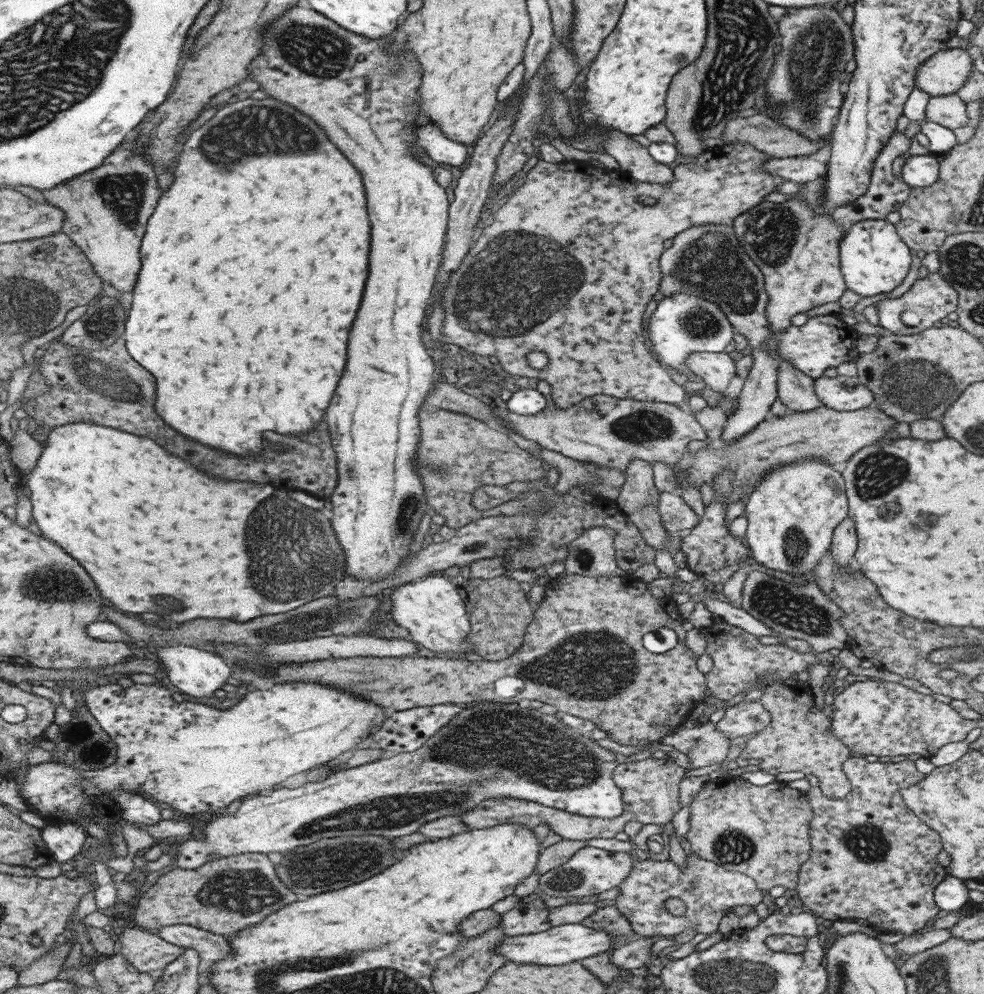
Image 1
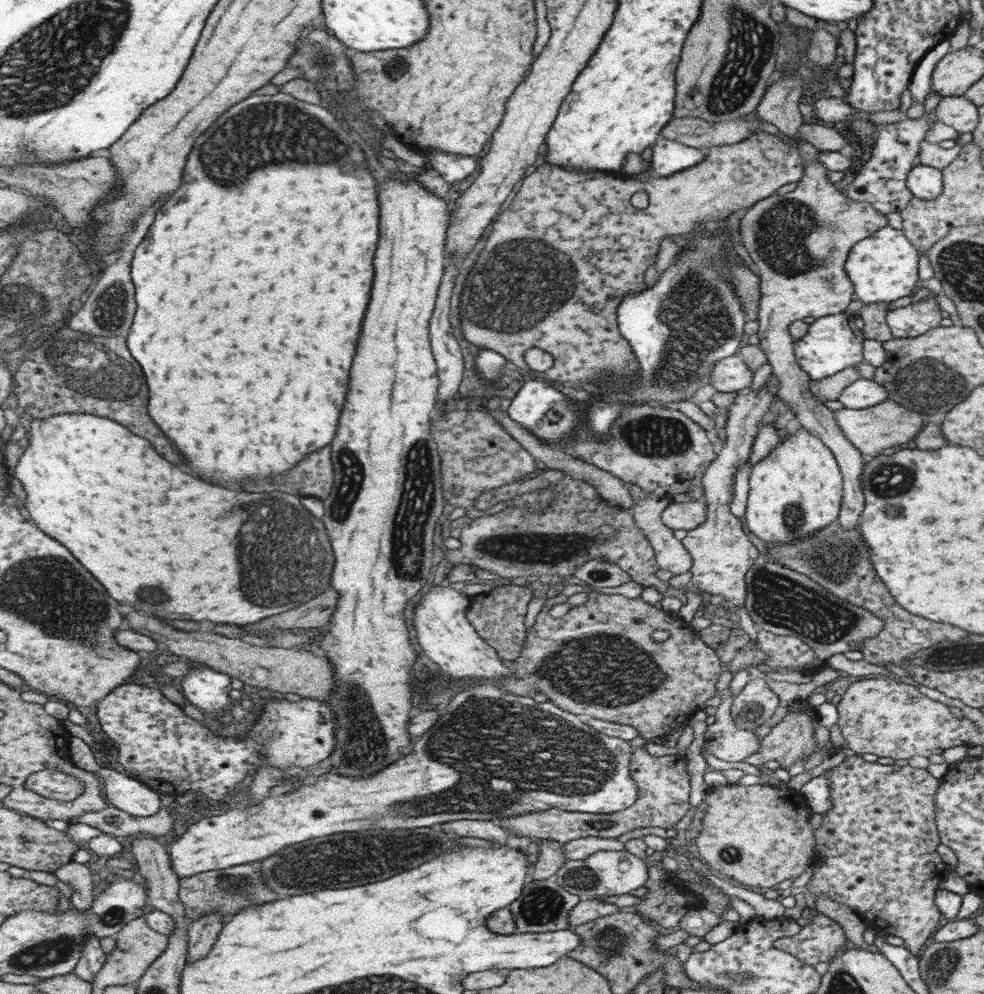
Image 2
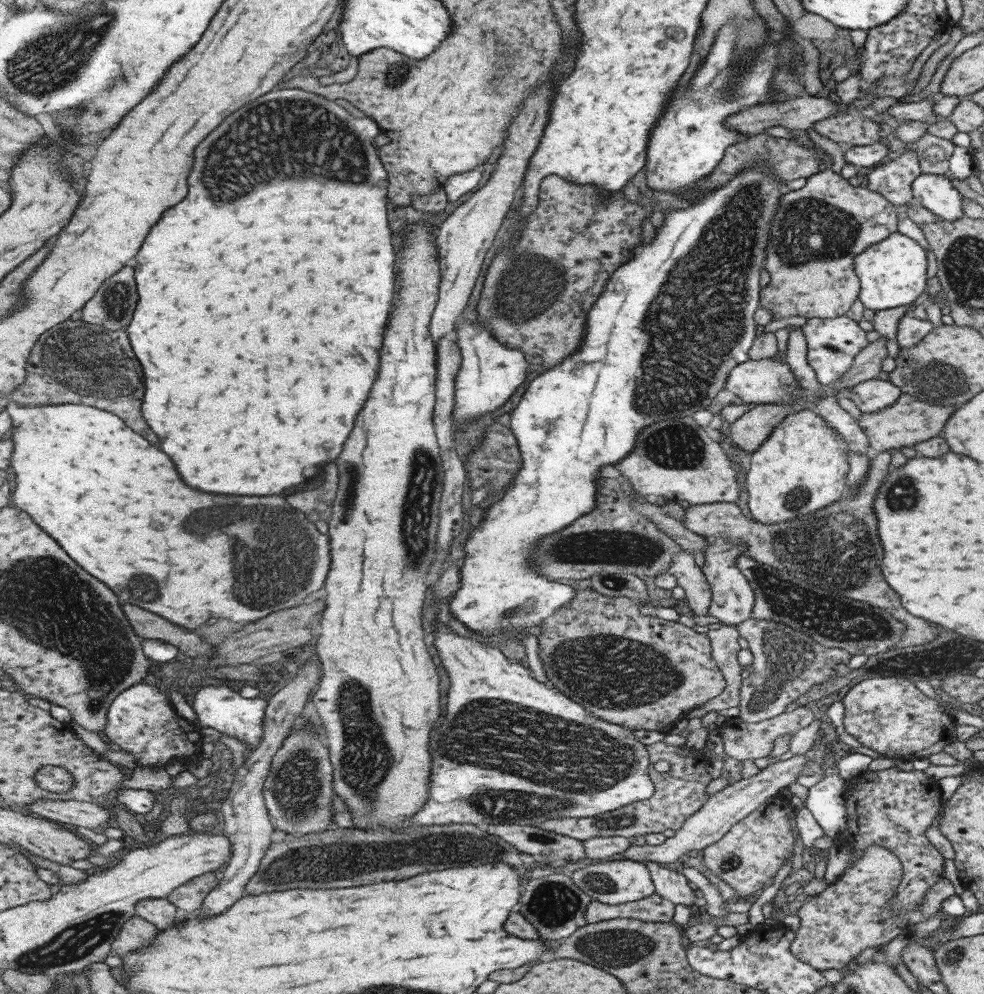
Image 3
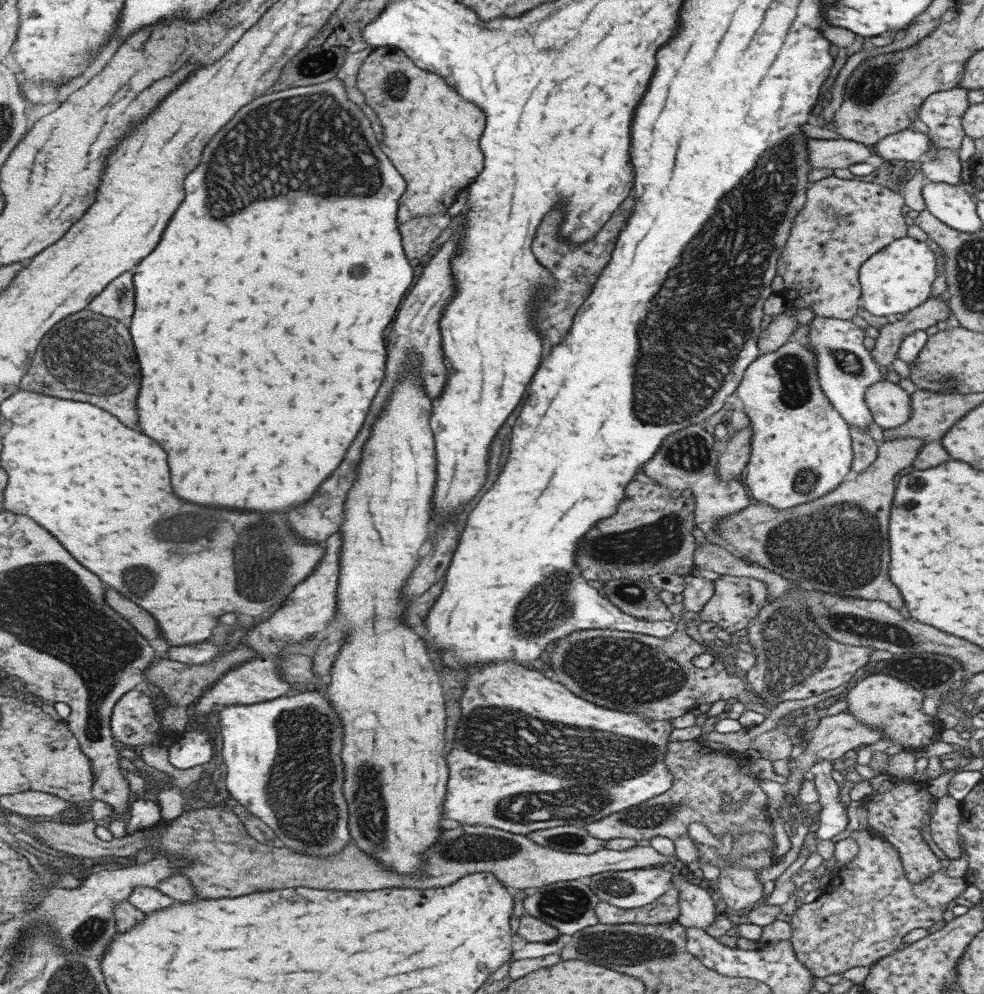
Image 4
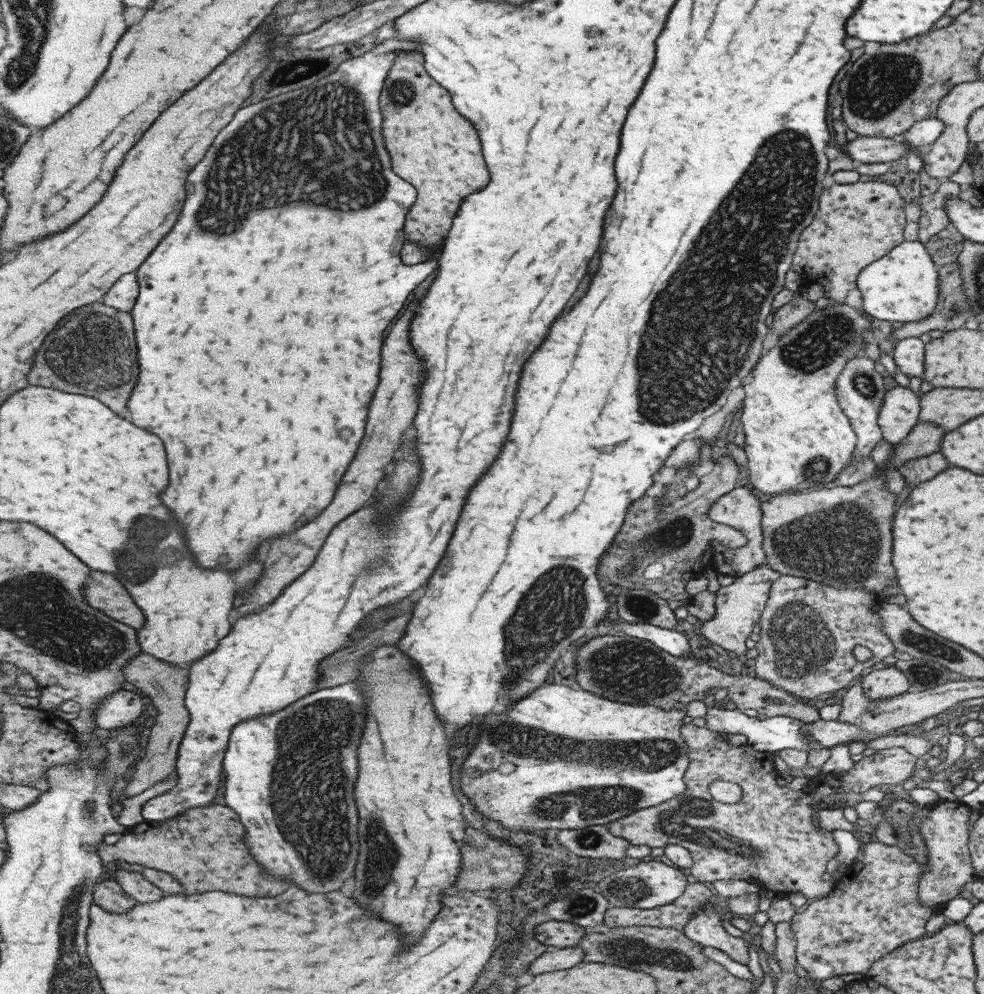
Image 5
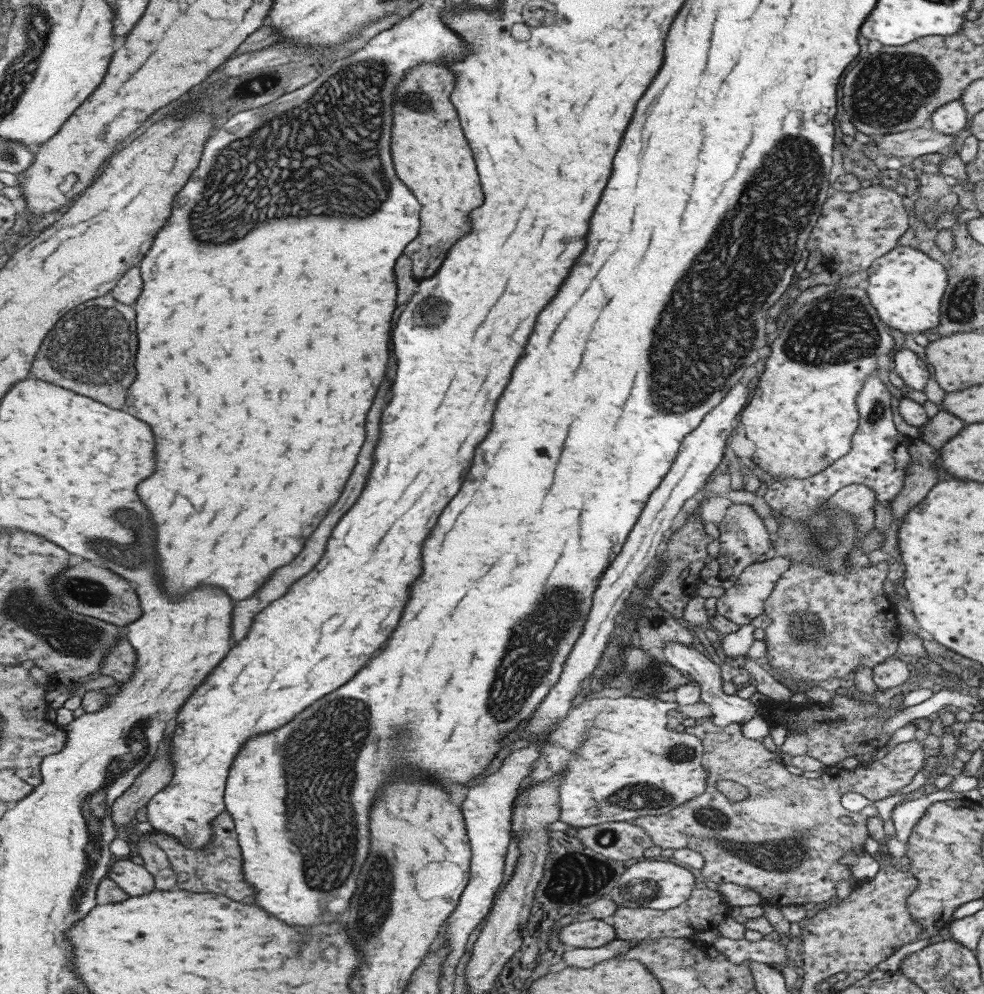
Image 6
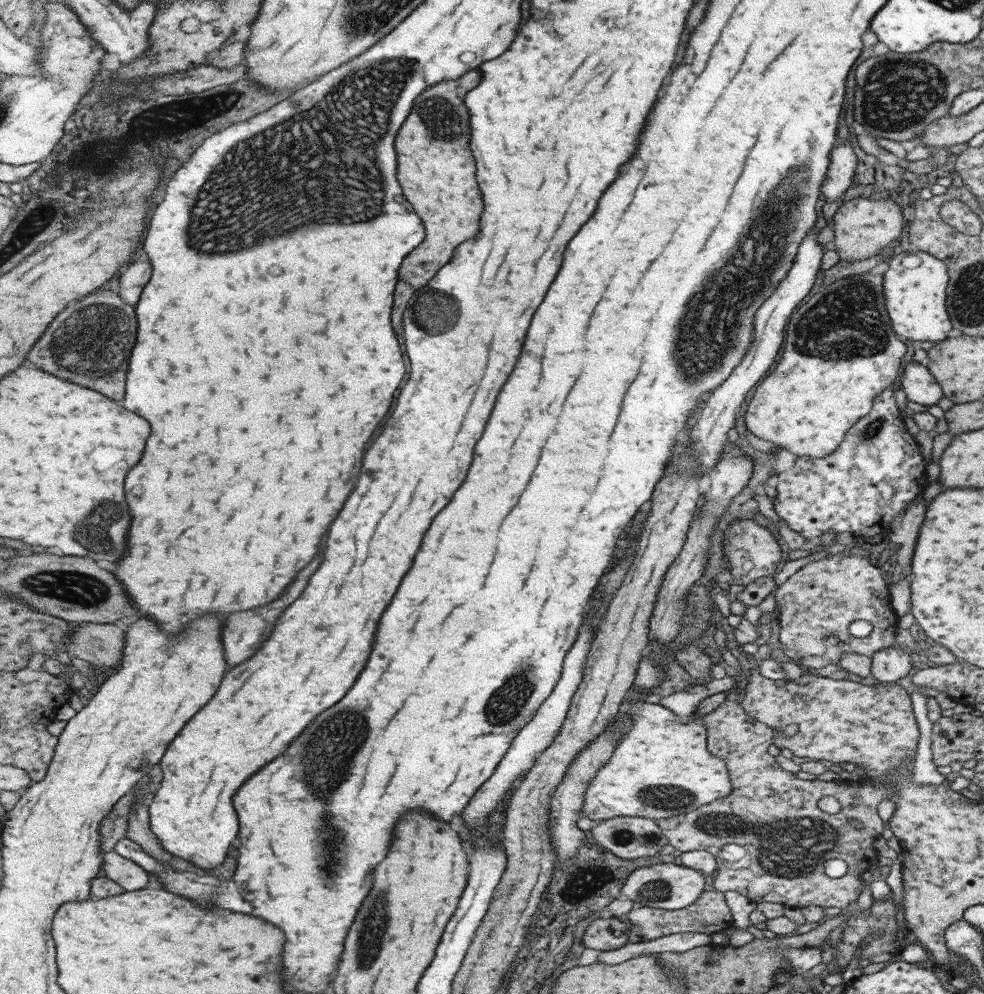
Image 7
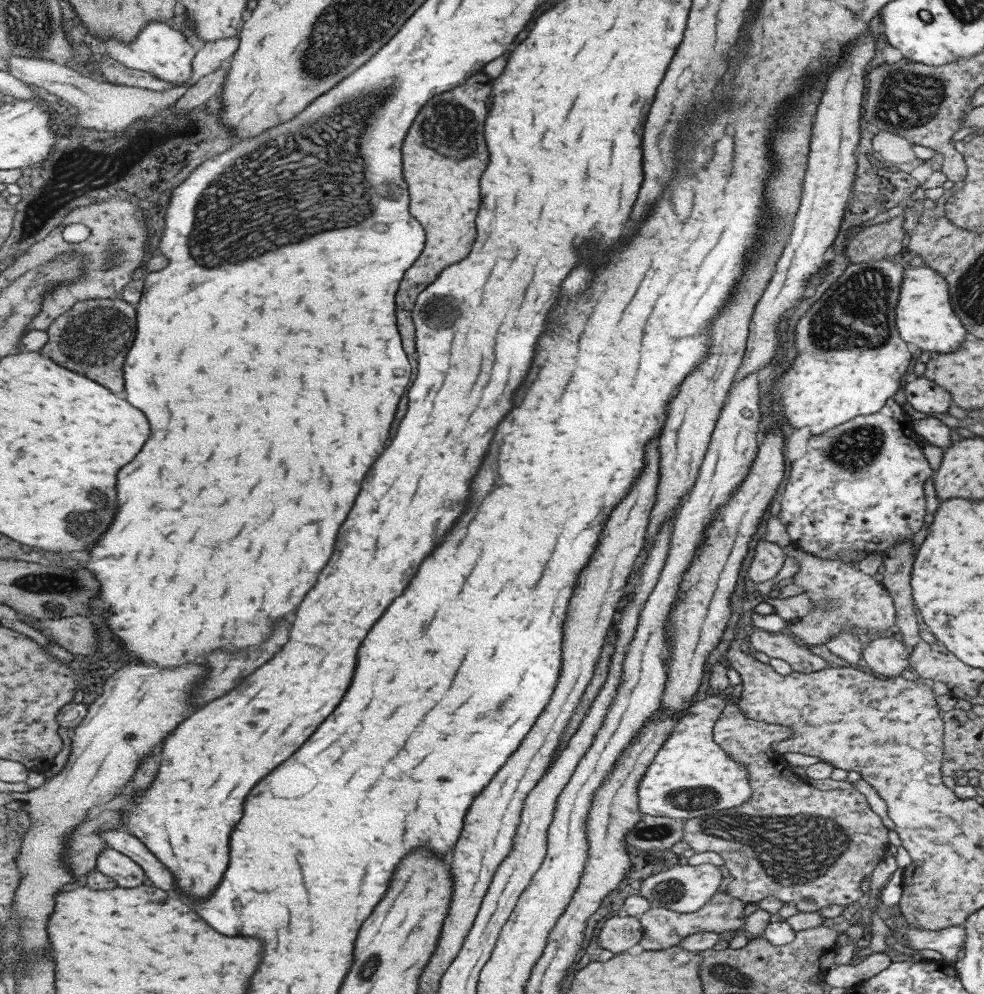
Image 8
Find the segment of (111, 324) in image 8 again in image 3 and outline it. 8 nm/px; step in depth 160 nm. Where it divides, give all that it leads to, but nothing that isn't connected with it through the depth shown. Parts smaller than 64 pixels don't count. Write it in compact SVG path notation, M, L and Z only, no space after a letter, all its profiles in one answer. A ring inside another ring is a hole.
M76 315L44 332L28 359L28 378L11 396L15 403L21 406L94 406L125 418L133 430L145 434L145 438L161 446L159 436L149 428L141 414L145 374L125 330L105 330L105 327L85 323Z

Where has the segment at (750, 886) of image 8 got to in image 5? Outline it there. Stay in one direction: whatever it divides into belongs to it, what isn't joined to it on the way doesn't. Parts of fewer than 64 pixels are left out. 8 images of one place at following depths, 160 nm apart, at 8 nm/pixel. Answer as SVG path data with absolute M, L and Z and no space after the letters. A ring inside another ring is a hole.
M691 723L680 726L680 736L686 742L687 751L689 751L687 752L688 765L682 776L686 786L685 792L660 802L661 804L657 806L633 811L633 814L627 814L604 827L613 836L629 842L629 845L661 848L666 844L676 844L686 848L693 859L688 868L689 874L697 883L712 883L714 880L747 880L757 884L759 888L779 894L780 899L785 898L787 892L800 892L807 899L827 891L821 875L825 872L825 864L838 852L838 848L834 843L832 831L821 835L818 831L819 827L811 825L814 814L817 814L815 809L821 806L821 802L824 802L827 808L854 809L858 802L847 806L846 803L837 799L837 794L865 792L869 788L878 788L883 784L901 784L912 777L911 773L915 769L917 760L901 748L877 750L875 754L854 762L852 768L846 773L839 775L827 773L822 777L816 776L803 789L792 790L789 789L788 784L785 787L779 787L775 783L777 771L773 767L771 753L755 751L749 745L733 748L726 744L723 734L712 732L704 727L696 727ZM714 780L737 784L741 788L741 798L734 802L735 804L716 804L708 793L708 784Z

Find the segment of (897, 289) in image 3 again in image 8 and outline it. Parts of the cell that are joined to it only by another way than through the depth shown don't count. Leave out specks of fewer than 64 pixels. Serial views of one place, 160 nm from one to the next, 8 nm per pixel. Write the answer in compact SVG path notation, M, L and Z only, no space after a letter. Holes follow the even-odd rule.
M925 264L907 268L898 288L898 301L894 308L894 322L899 339L931 354L953 352L965 342L965 329L950 305L950 295L945 279Z

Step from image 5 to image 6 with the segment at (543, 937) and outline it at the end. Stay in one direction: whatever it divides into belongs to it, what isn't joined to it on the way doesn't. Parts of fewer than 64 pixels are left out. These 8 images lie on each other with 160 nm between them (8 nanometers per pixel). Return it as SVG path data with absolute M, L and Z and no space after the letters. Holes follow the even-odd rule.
M590 919L571 923L557 932L556 939L566 948L599 948L616 938L613 927L607 920Z

